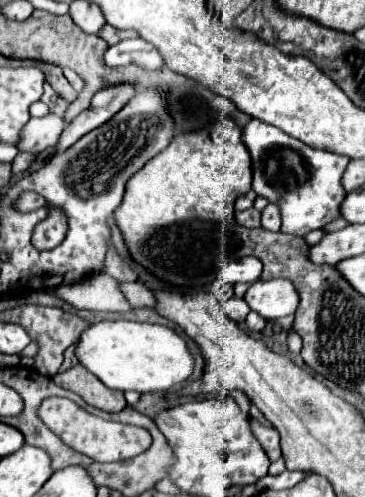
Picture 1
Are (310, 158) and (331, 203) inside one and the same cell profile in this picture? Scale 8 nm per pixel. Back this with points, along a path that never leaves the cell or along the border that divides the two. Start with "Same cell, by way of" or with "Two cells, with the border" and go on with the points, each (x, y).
Same cell, by way of (326, 166), (325, 199)

